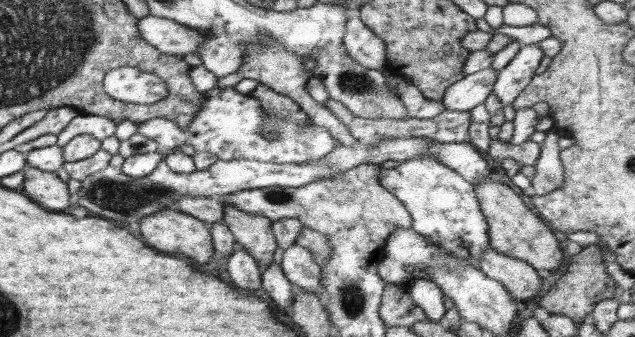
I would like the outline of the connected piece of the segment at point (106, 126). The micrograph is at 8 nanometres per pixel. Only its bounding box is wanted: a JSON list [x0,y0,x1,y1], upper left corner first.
[57,113,116,147]

